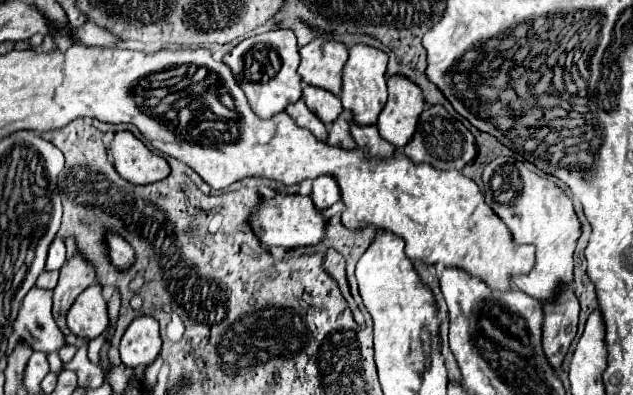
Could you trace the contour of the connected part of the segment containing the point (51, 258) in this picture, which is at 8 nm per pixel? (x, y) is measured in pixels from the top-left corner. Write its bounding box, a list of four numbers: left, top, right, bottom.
[46,237,66,271]

